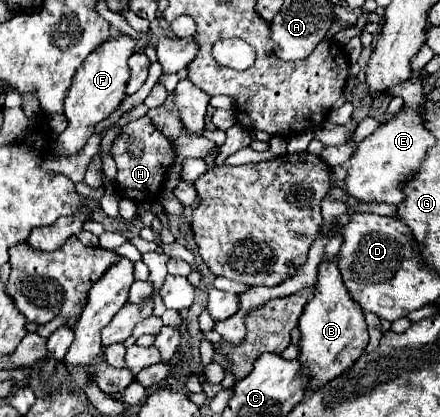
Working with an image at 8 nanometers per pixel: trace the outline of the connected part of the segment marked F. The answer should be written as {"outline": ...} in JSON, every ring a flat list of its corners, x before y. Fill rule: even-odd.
{"outline":[[118,35,114,39,104,41,104,45,98,45,98,49,90,53,88,61,84,61,84,65,76,71,64,103,64,115,68,117,70,125,64,133,60,133,52,141,52,151,56,155,78,153,86,145,88,137,94,133,94,127,118,109,120,101,126,97,128,57,136,53,136,49,138,49,136,39,128,35]]}

